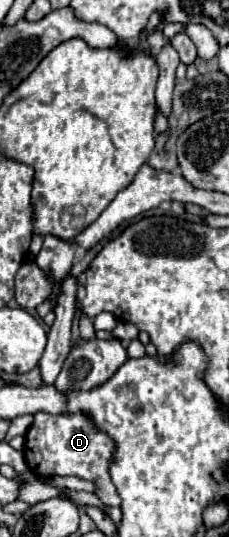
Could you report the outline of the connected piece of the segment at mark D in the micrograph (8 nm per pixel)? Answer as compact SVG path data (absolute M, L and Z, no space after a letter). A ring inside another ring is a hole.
M38 411L34 415L34 421L30 429L26 431L26 443L24 443L24 457L30 467L30 471L38 477L54 477L54 475L72 475L86 481L92 481L96 485L94 495L100 497L100 501L106 507L120 507L120 497L116 493L116 487L110 479L110 465L114 463L114 439L100 431L92 417L86 413L58 413L50 415L44 411Z

